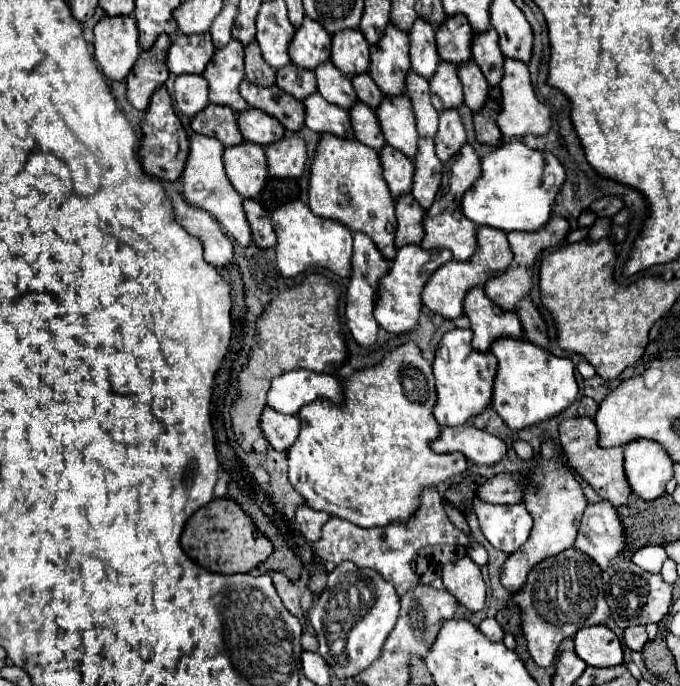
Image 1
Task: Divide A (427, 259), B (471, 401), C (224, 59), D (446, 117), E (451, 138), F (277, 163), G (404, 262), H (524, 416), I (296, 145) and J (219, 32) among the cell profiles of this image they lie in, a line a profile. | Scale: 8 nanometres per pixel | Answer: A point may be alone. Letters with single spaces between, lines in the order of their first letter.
A G
B
C
D E
F I
H
J

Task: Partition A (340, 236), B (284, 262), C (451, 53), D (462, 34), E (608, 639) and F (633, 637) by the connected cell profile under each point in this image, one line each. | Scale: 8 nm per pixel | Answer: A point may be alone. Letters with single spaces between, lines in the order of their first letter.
A B
C D
E
F

